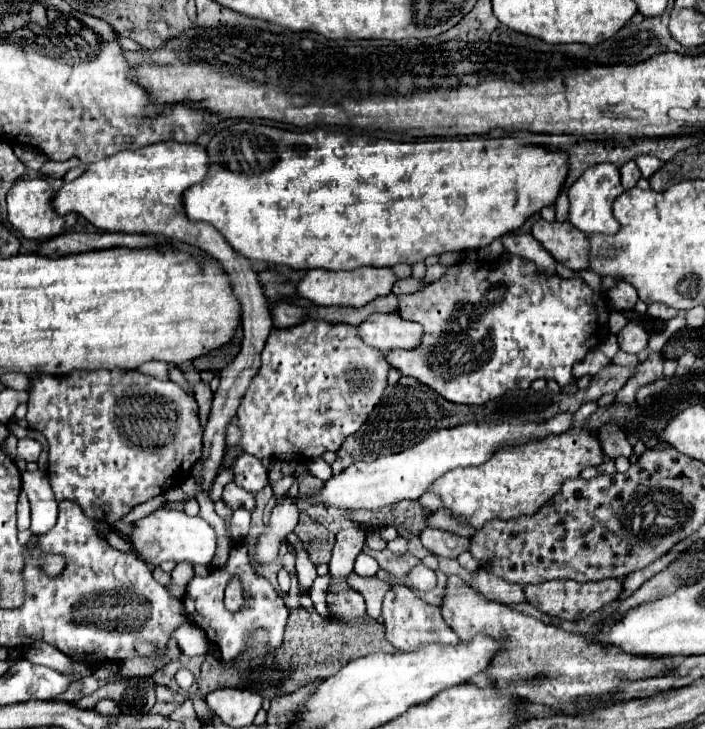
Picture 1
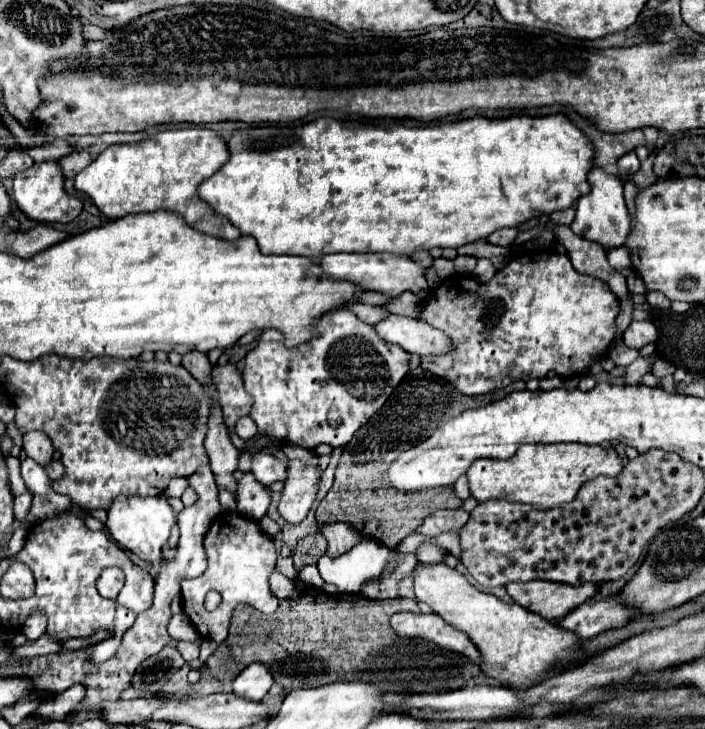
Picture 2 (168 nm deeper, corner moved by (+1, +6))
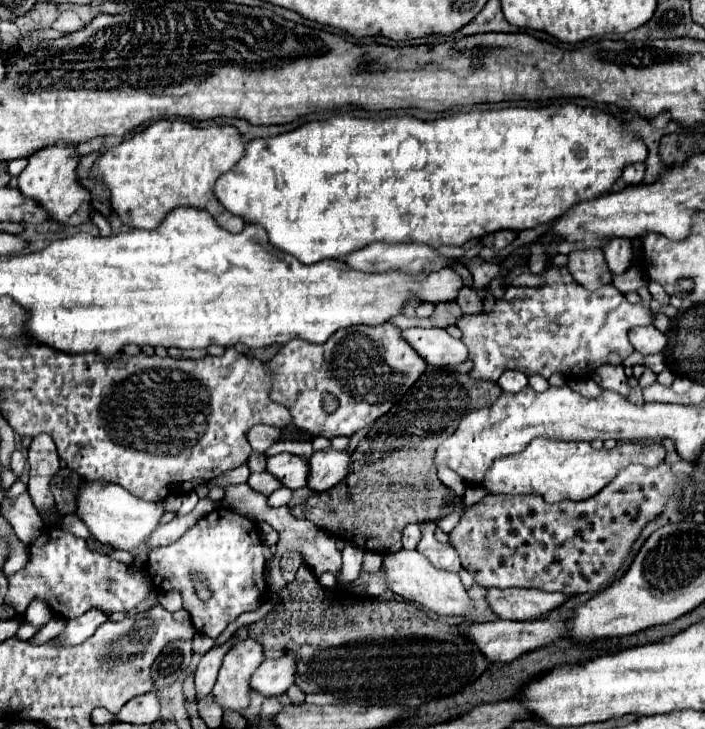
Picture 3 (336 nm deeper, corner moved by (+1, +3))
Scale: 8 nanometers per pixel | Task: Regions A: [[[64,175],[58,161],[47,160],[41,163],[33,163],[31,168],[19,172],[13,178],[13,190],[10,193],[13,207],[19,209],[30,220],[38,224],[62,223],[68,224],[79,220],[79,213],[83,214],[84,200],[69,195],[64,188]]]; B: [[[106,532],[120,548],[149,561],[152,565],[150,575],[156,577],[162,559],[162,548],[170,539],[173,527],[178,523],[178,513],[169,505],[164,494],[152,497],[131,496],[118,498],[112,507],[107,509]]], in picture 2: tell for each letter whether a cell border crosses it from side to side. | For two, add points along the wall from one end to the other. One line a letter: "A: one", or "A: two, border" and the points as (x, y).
A: one
B: one

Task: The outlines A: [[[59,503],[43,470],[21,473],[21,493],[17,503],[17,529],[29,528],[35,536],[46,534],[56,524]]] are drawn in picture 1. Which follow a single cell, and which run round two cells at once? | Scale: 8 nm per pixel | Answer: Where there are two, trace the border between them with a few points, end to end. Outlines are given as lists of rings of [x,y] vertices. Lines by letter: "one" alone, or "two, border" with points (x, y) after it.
A: two, border (21, 491), (25, 494), (30, 507), (29, 527)

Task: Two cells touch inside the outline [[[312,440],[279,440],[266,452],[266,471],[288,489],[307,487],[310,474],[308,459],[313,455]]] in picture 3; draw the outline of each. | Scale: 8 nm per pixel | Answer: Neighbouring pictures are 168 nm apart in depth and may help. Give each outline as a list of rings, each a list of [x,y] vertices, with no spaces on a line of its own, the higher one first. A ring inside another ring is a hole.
[[[279,440],[274,443],[269,450],[266,452],[266,456],[274,457],[279,455],[279,453],[292,453],[298,457],[303,457],[303,459],[310,459],[310,456],[314,453],[314,448],[312,440],[306,441],[291,441],[291,440]]]
[[[279,453],[267,458],[266,471],[272,473],[288,489],[307,487],[310,466],[307,459],[292,453]]]

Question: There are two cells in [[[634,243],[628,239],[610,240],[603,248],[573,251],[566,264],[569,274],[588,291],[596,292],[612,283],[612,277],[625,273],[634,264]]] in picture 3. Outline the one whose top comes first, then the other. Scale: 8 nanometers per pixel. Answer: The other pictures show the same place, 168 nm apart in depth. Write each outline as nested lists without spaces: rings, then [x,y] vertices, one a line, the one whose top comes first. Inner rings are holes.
[[[616,238],[602,248],[609,270],[614,276],[625,273],[634,264],[633,247],[634,243],[631,240]]]
[[[602,248],[573,251],[566,264],[569,274],[588,291],[596,292],[612,283],[613,272],[609,270]]]

